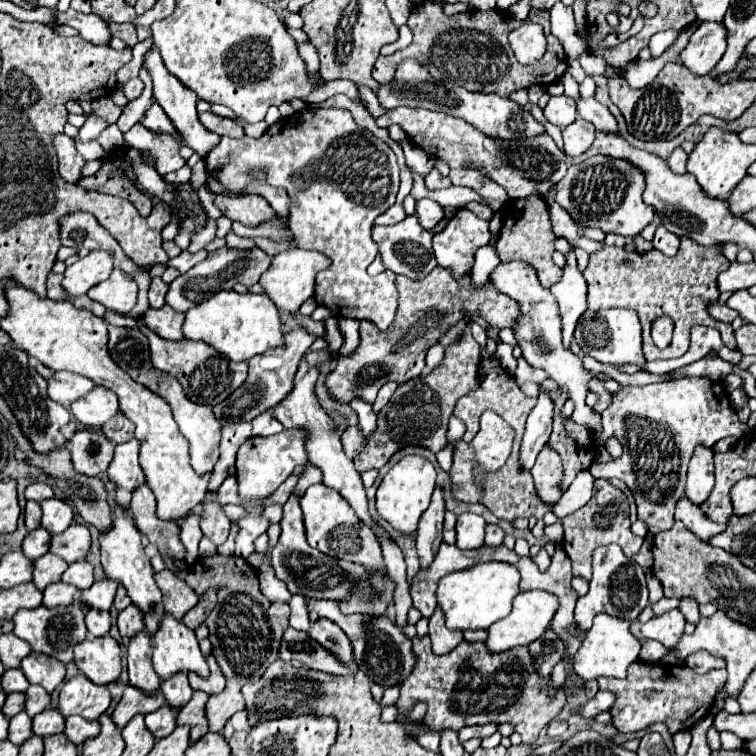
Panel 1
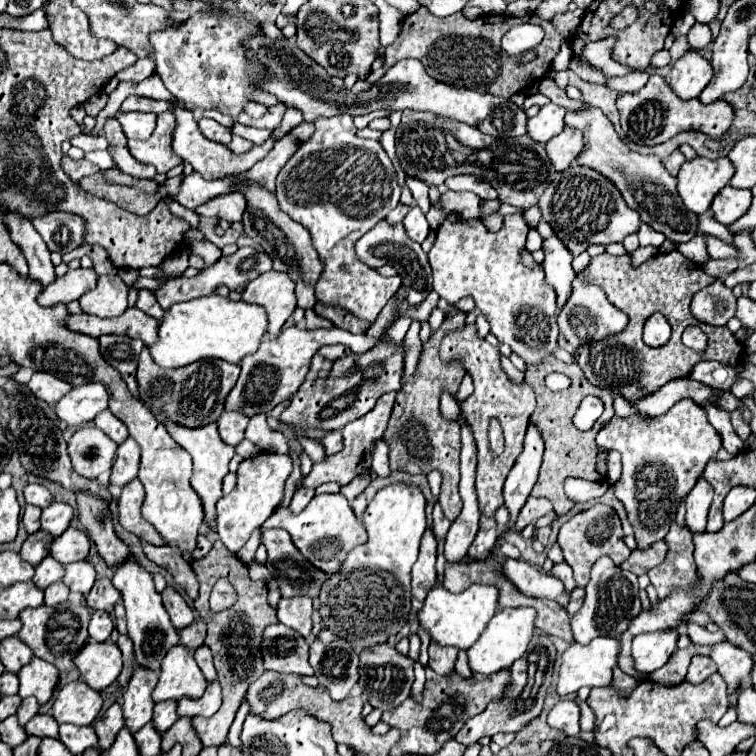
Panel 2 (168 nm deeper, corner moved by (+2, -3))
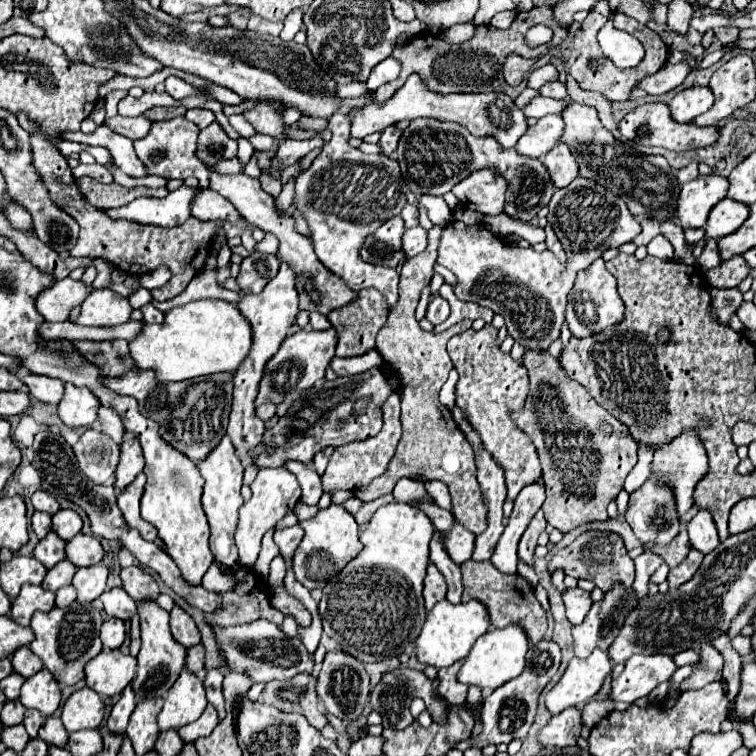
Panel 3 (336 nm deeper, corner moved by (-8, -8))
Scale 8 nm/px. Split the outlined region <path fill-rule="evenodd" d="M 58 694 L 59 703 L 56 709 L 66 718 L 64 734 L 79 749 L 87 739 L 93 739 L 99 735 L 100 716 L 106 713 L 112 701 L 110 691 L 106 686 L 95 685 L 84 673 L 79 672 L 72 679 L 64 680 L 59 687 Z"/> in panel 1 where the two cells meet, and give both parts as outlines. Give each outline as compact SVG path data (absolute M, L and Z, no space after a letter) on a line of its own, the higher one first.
M81 672L72 679L64 680L58 694L59 703L56 709L64 718L78 715L89 721L99 720L112 701L106 686L95 685Z
M78 715L66 718L65 736L79 749L87 739L97 737L100 732L99 720L89 721Z

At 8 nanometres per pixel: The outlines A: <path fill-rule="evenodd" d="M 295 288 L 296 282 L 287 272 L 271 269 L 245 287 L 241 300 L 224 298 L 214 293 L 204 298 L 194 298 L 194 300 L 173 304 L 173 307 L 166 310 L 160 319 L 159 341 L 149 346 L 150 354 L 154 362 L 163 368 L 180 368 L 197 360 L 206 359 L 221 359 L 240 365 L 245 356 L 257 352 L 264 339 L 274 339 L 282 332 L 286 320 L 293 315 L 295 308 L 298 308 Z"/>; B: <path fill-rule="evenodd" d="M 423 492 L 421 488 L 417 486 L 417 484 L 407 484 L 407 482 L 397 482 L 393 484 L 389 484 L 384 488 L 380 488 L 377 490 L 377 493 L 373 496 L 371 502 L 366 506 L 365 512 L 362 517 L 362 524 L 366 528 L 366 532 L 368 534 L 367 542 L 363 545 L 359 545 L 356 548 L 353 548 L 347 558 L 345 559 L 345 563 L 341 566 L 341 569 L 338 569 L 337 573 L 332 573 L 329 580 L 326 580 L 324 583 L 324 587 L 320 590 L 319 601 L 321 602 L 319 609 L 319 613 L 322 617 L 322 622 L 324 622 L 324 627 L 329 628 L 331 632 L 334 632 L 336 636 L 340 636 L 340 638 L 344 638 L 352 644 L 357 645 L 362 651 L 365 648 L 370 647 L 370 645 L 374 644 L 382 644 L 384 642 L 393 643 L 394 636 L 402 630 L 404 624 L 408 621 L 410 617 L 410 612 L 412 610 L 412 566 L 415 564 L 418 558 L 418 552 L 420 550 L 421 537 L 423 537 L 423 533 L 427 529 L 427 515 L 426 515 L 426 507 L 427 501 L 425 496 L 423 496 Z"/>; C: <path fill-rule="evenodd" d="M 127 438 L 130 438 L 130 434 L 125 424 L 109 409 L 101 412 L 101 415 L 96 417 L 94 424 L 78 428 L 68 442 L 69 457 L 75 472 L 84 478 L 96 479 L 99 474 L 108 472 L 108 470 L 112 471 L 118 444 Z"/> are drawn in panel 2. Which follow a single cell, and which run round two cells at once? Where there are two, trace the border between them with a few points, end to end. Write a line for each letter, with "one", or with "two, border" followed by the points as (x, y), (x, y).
A: two, border (241, 299), (246, 302), (258, 303), (264, 308), (268, 320), (267, 337)
B: one
C: two, border (93, 424), (106, 435), (117, 445)

